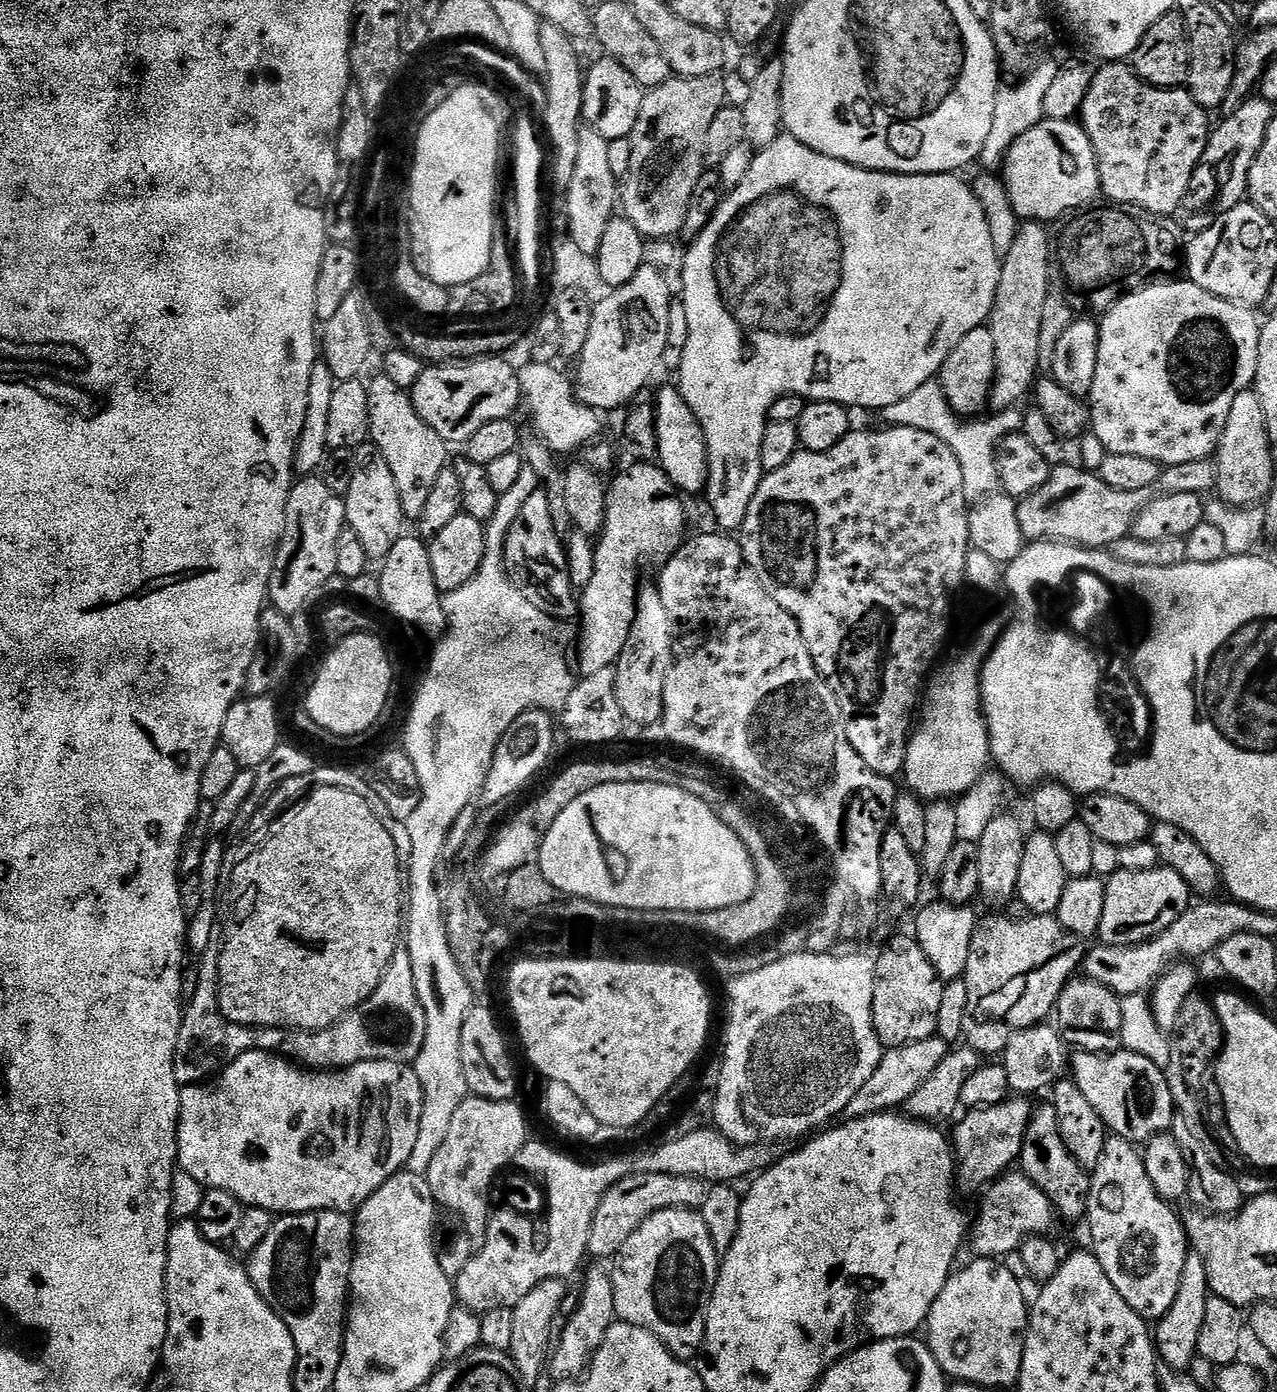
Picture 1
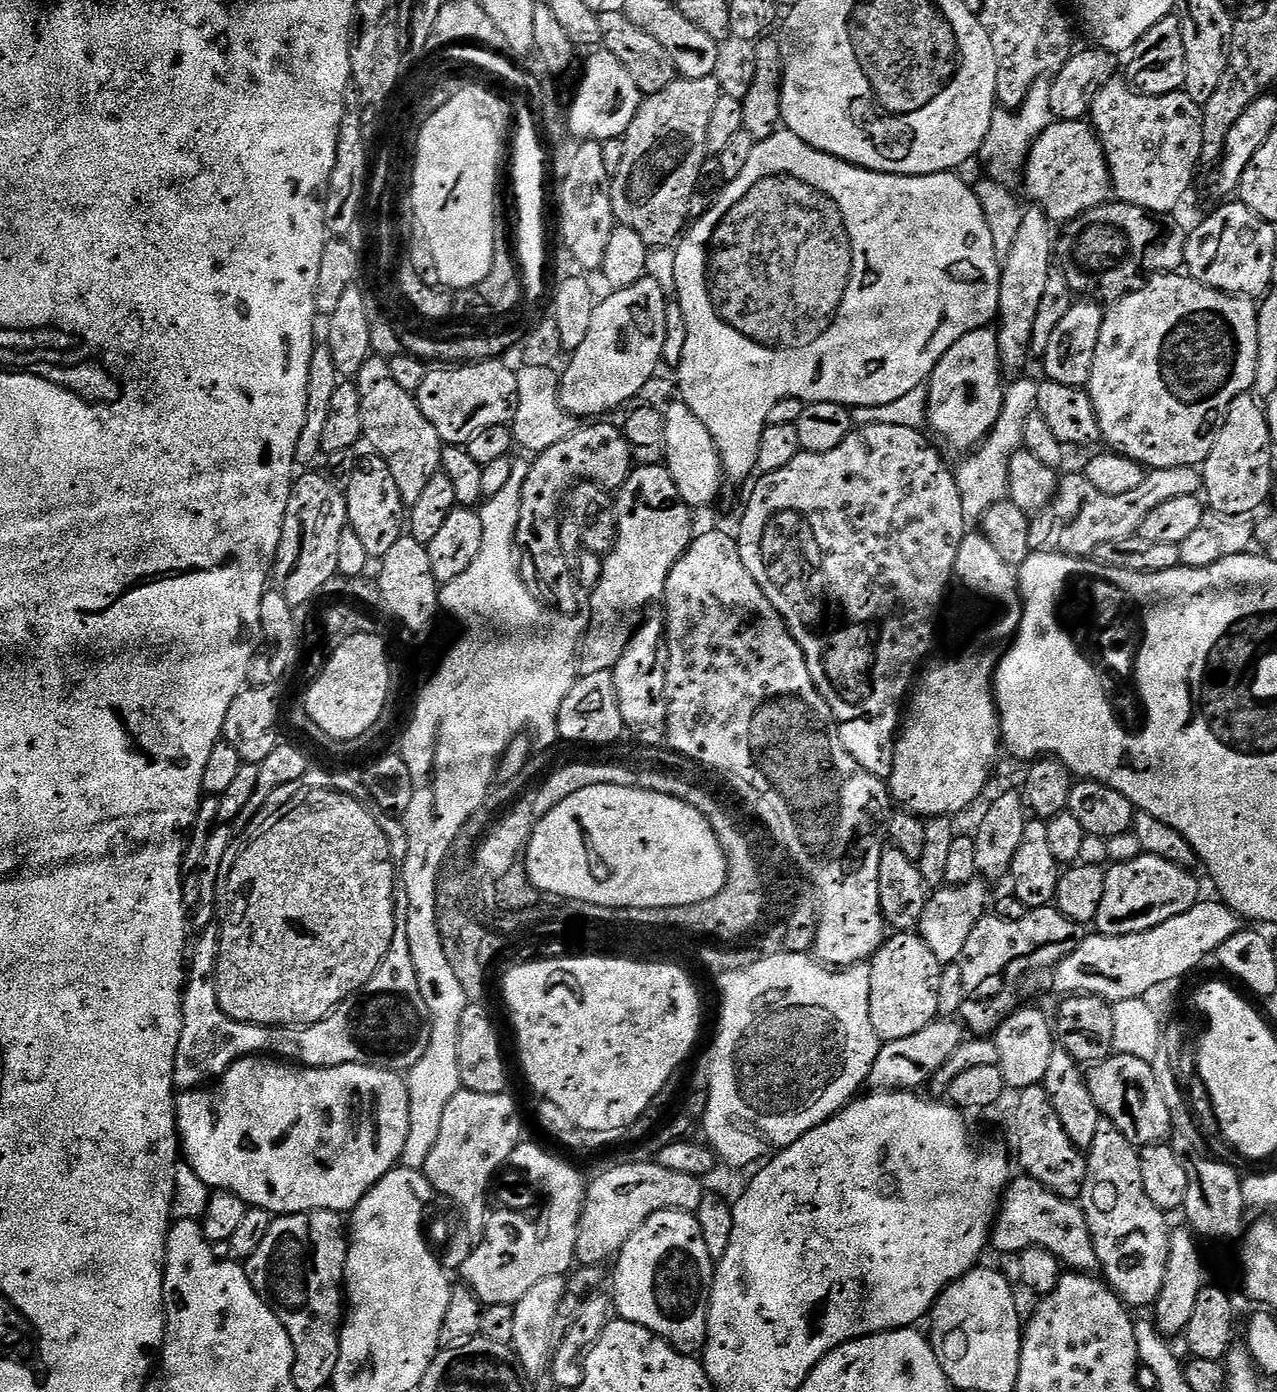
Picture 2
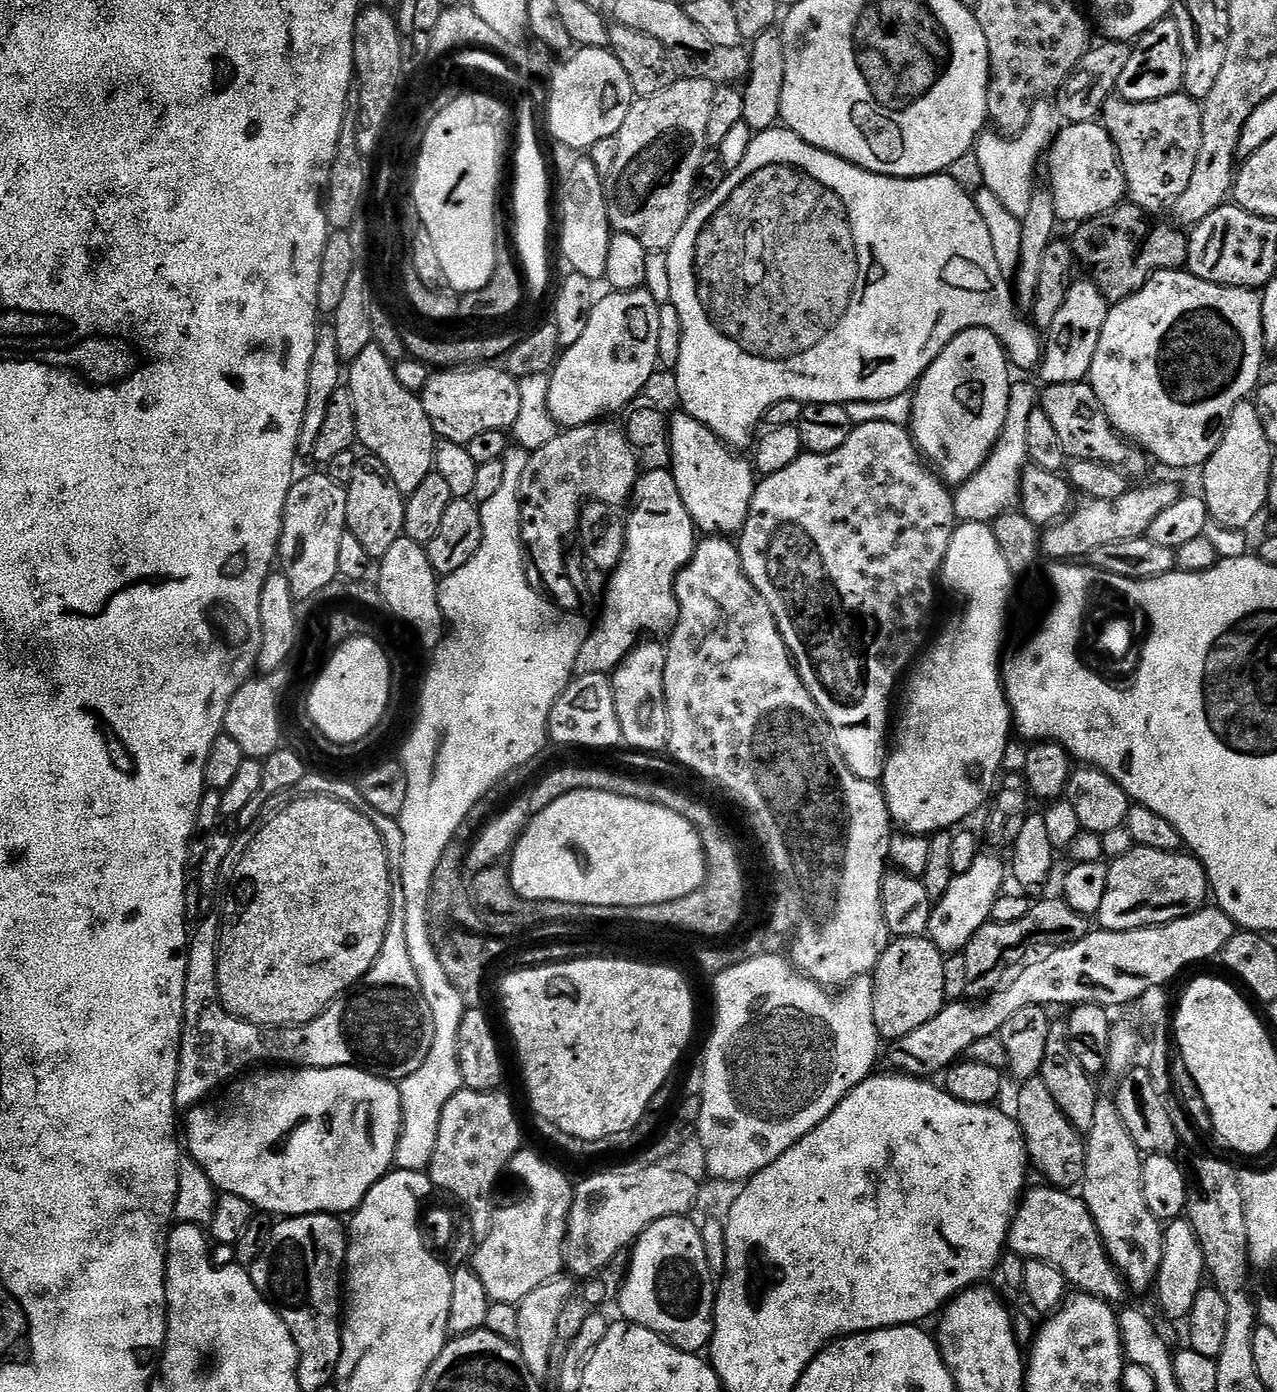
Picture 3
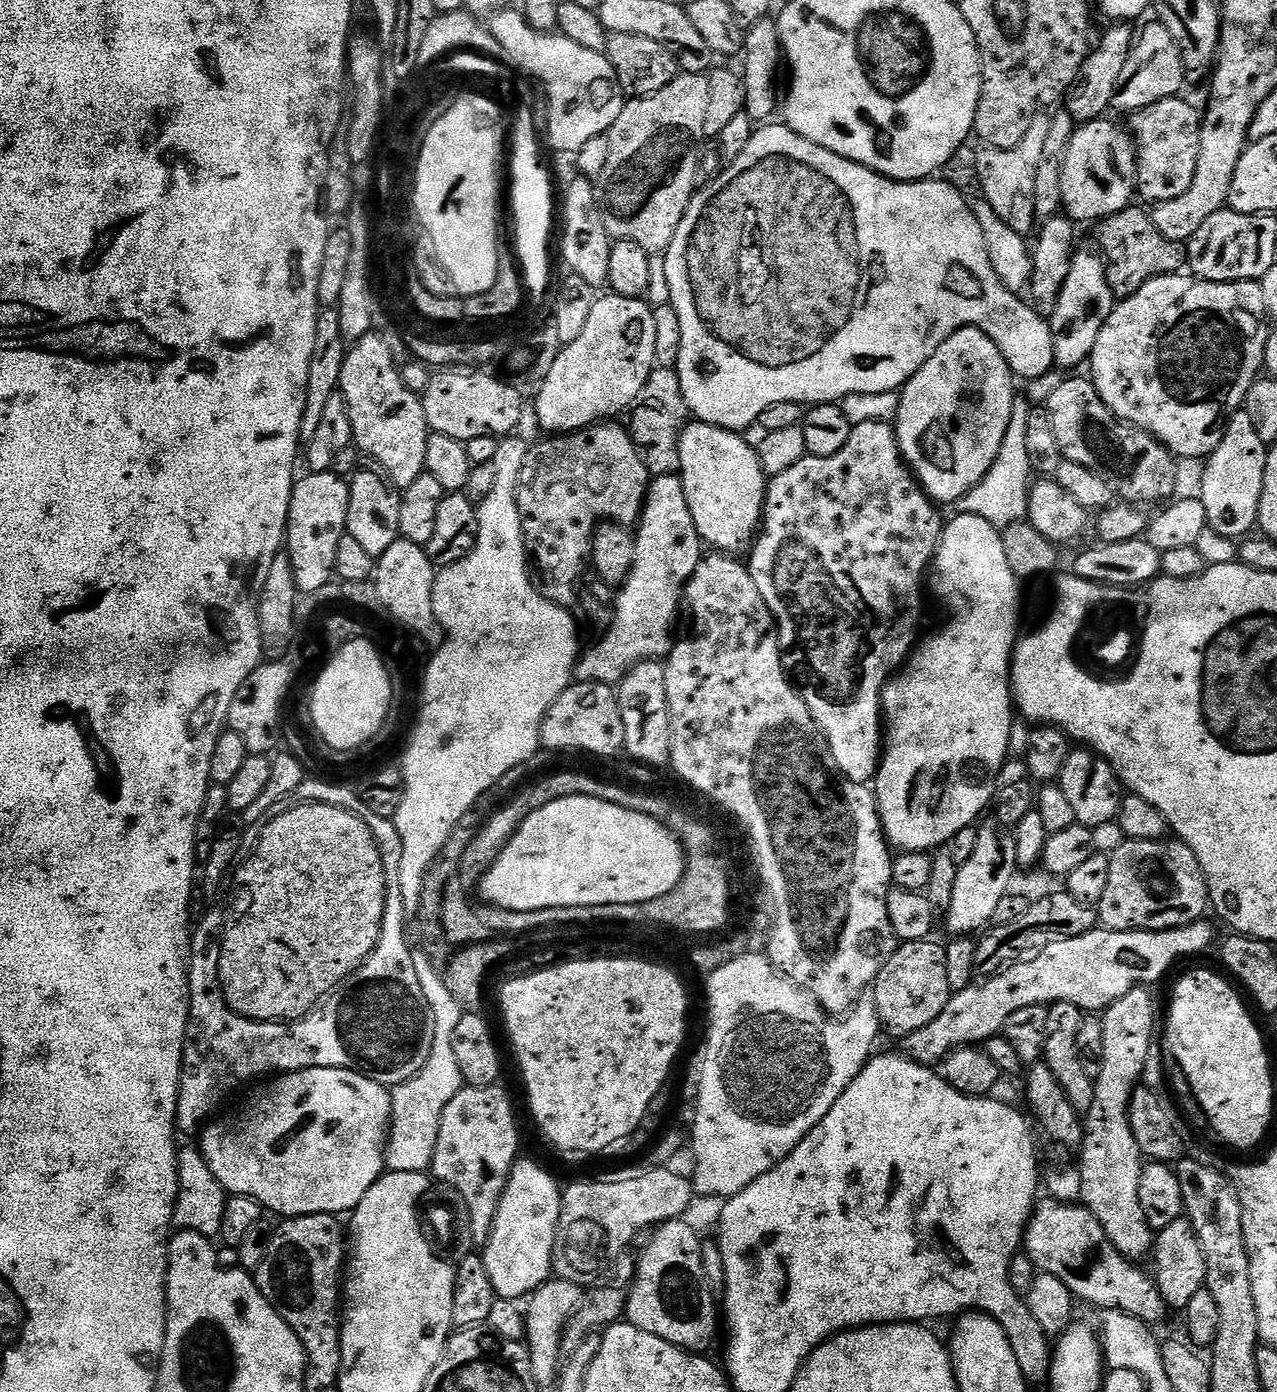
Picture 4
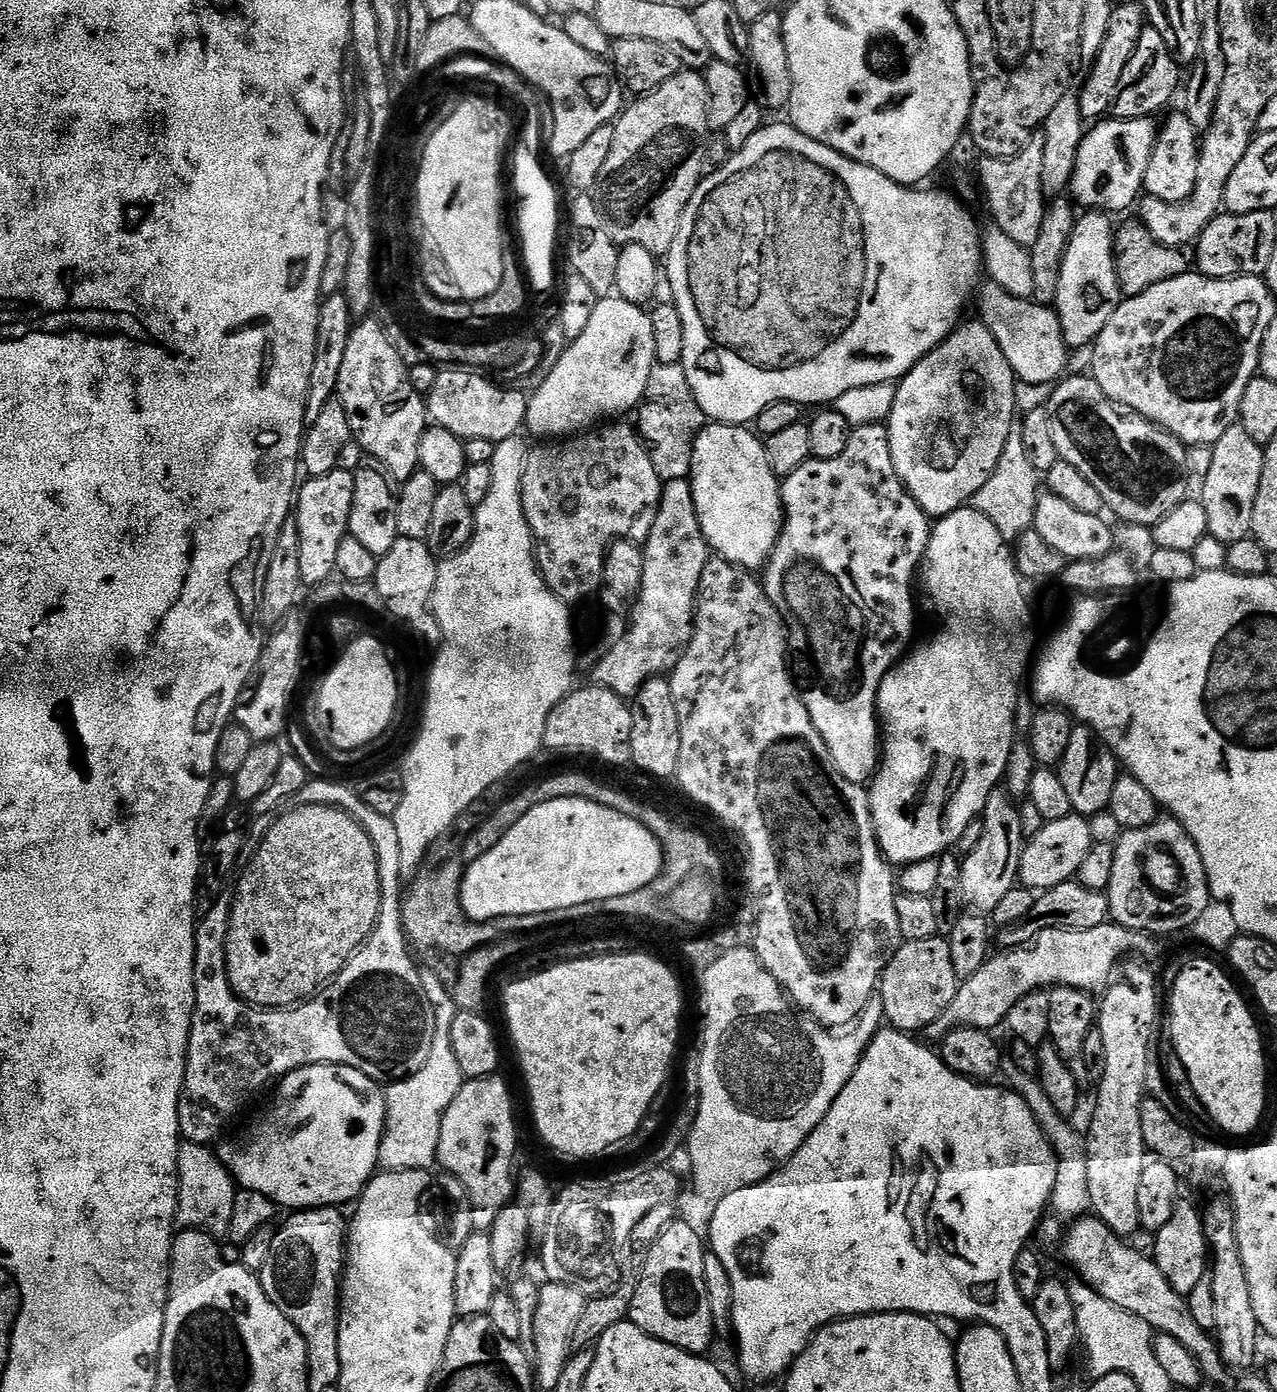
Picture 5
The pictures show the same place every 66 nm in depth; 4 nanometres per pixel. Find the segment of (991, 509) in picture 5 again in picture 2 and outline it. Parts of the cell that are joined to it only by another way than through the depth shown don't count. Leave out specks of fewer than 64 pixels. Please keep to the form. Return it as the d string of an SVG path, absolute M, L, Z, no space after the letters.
M1016 380L1013 384L1011 381L1006 388L1006 424L1008 420L1008 436L996 436L997 434L985 436L979 447L975 449L977 452L973 456L966 457L964 465L961 468L957 467L955 469L958 494L962 494L962 514L965 521L983 521L986 510L990 510L990 506L1008 499L1010 458L1013 454L1020 451L1024 443L1026 418L1030 418L1030 414L1036 411L1039 389L1040 384L1037 381Z

